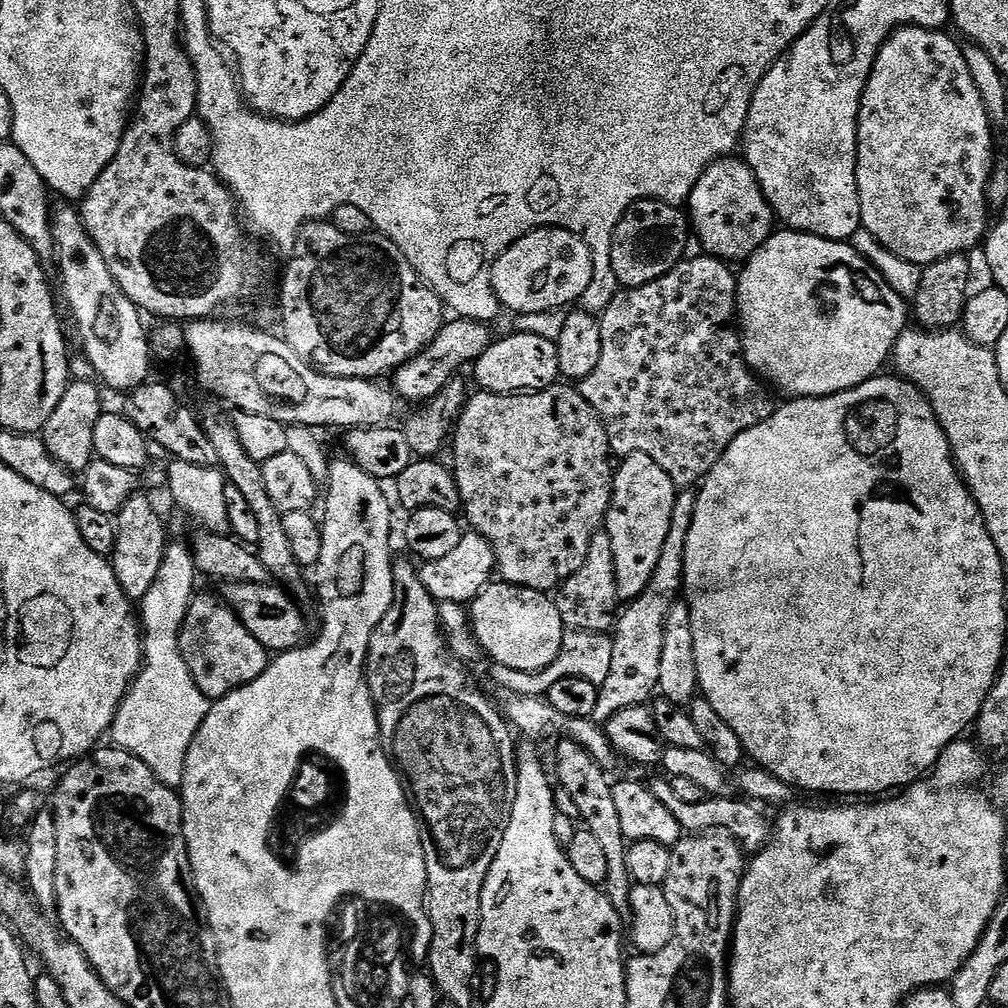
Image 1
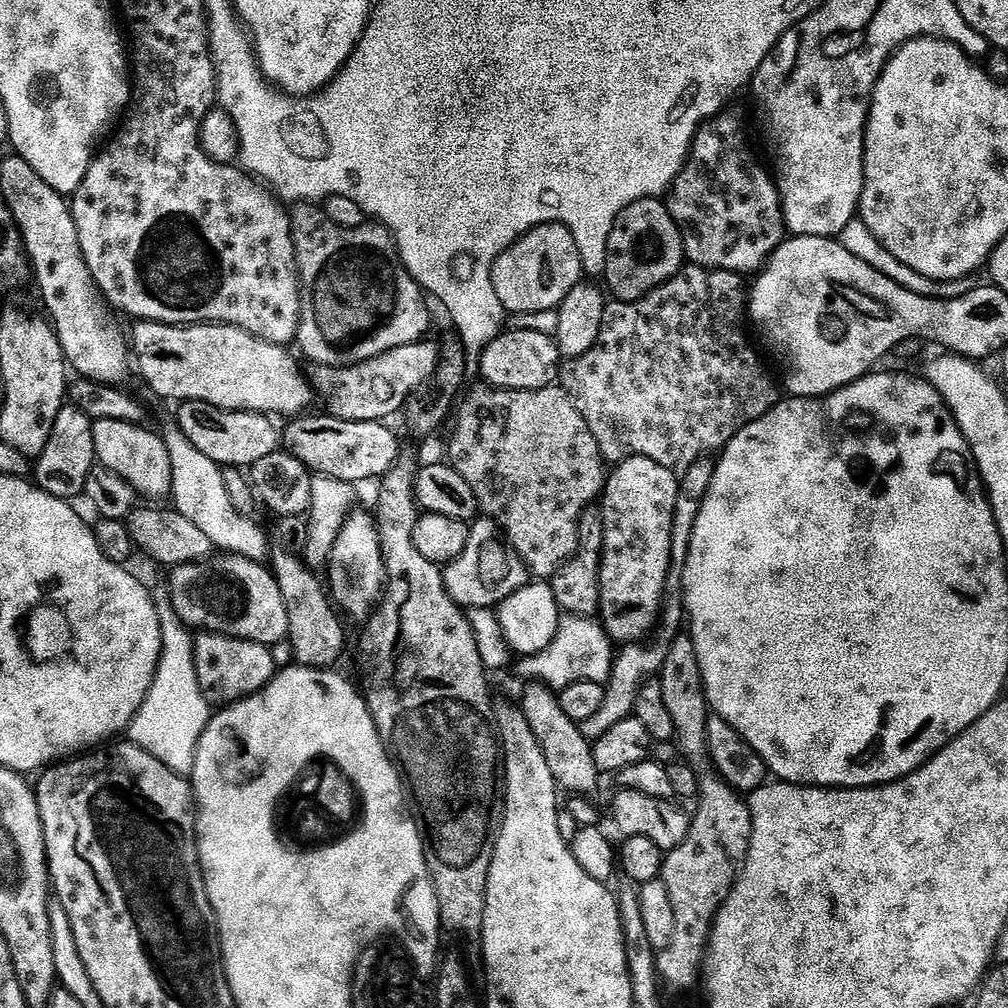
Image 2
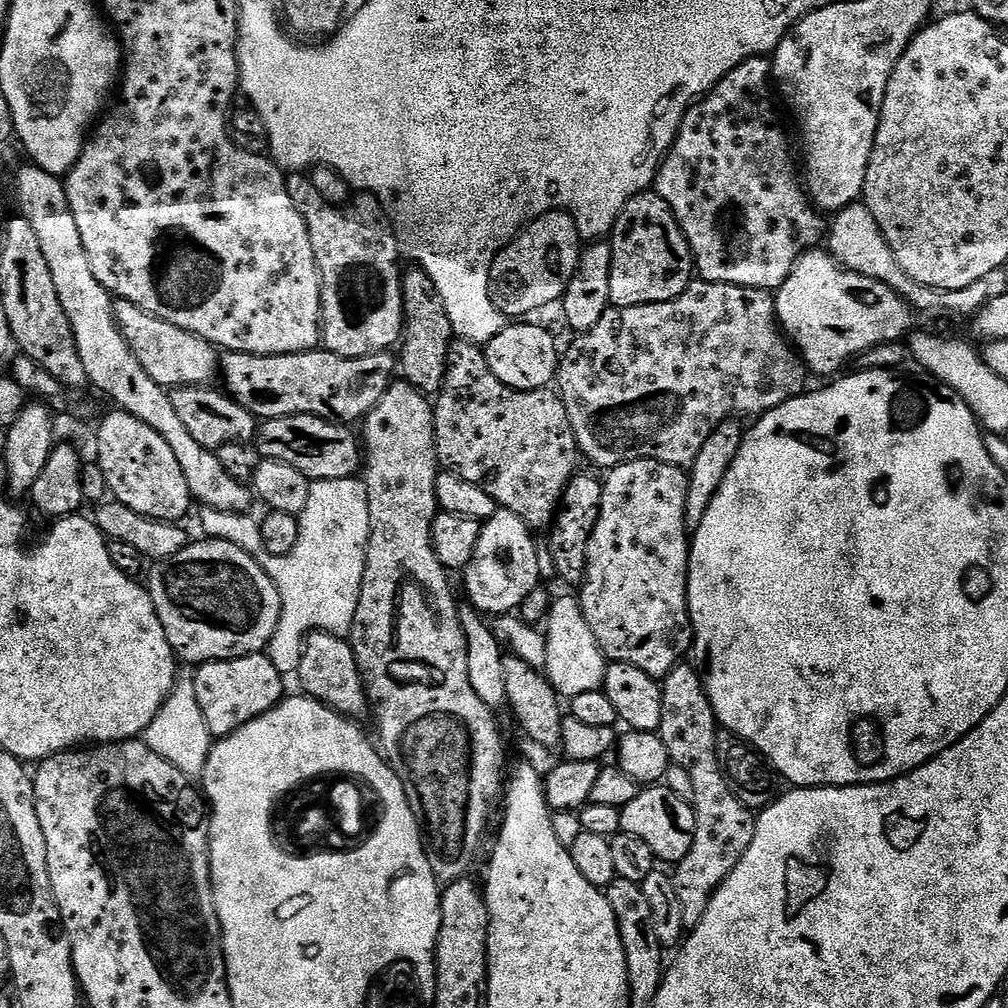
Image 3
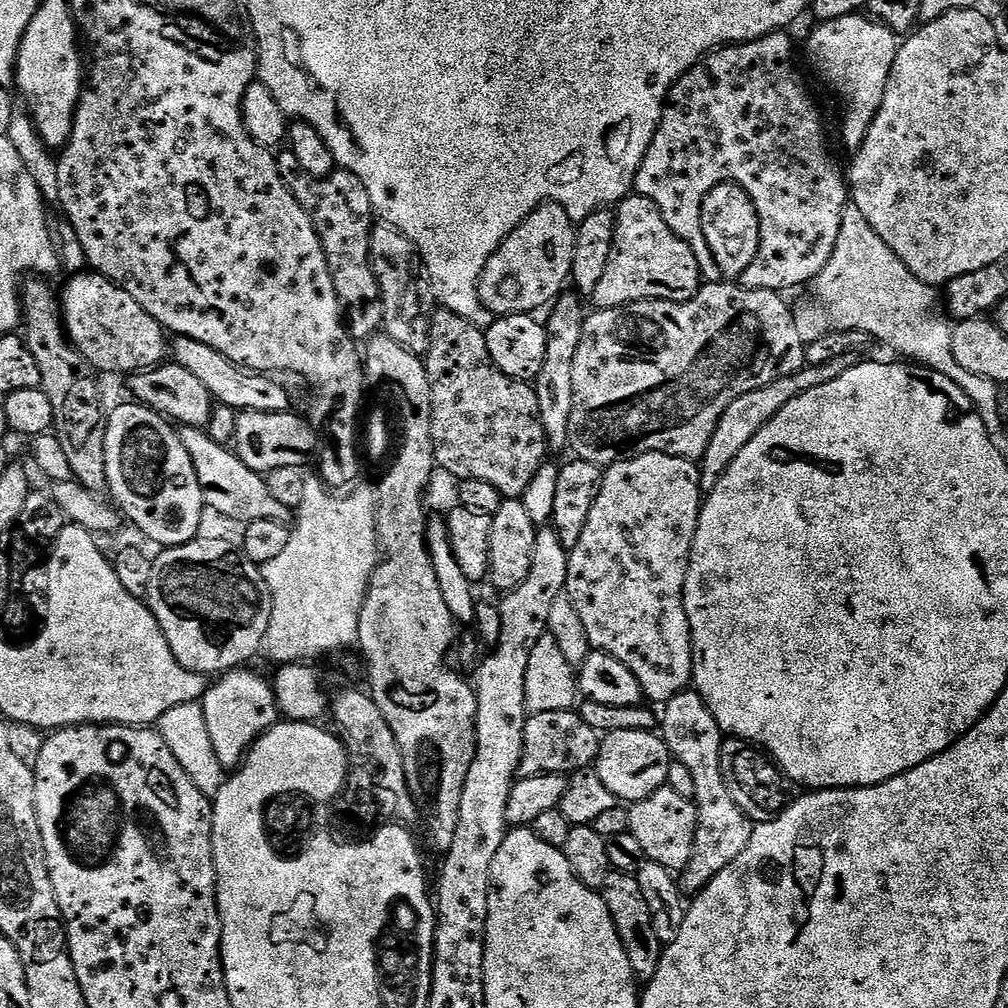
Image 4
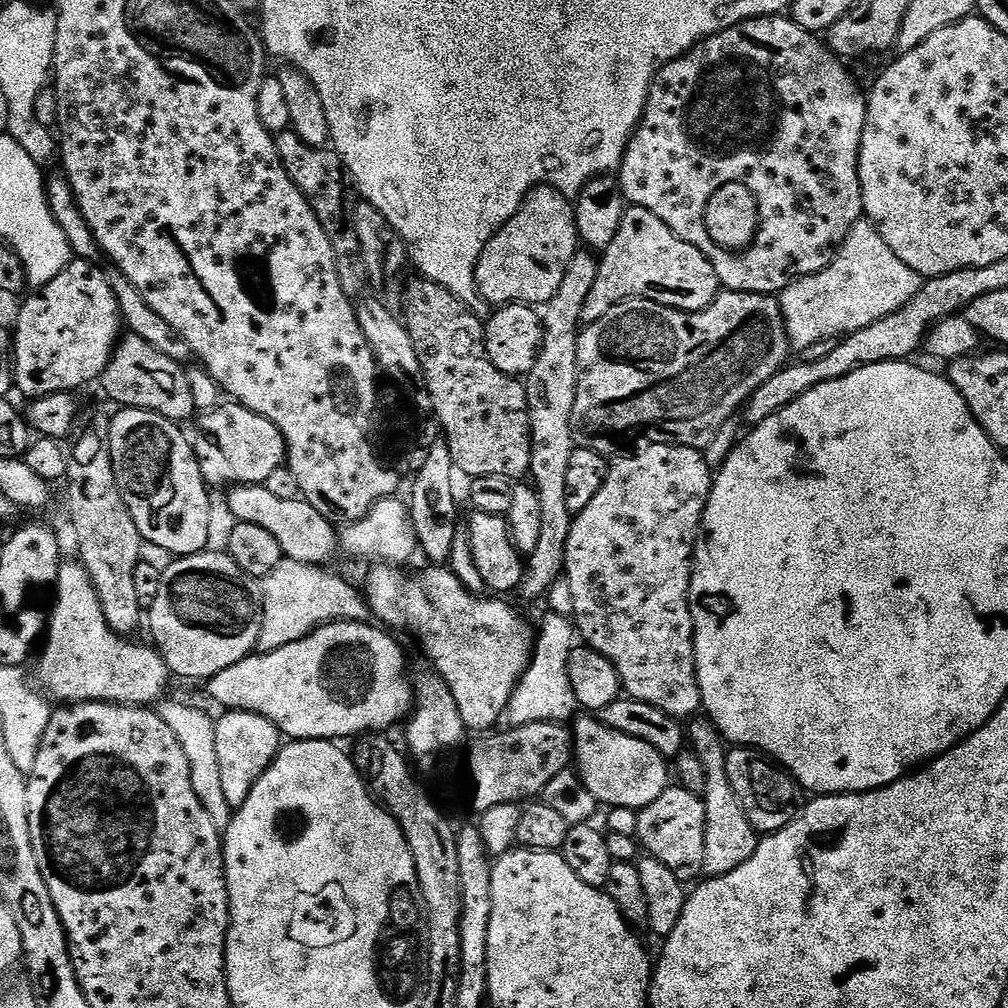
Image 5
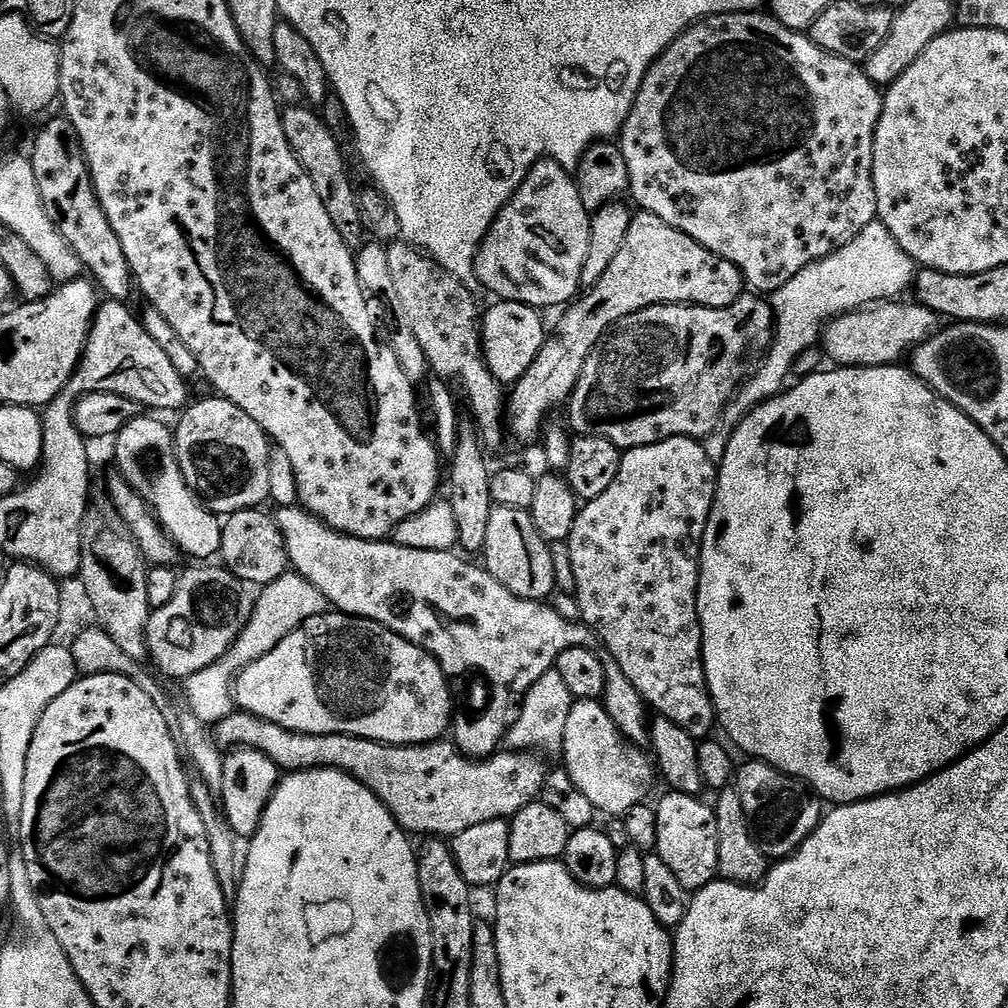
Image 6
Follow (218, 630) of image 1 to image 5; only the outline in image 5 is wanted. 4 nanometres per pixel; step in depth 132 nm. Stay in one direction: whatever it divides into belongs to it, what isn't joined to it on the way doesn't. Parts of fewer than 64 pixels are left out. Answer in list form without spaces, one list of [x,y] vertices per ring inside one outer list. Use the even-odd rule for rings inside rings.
[[[253,712],[223,713],[224,717],[216,720],[216,740],[218,749],[218,766],[222,781],[222,790],[226,793],[226,802],[232,809],[238,809],[250,798],[250,790],[266,774],[266,770],[274,762],[282,747],[282,734],[262,714]]]

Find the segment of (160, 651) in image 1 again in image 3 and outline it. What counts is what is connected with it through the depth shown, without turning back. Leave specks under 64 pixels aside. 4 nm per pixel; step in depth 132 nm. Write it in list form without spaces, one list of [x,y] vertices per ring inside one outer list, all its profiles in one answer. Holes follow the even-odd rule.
[[[191,678],[177,679],[172,693],[166,698],[162,710],[158,710],[154,722],[150,722],[150,726],[144,731],[142,739],[150,746],[150,750],[154,750],[154,754],[166,758],[166,762],[182,770],[182,774],[190,778],[203,777],[214,737],[206,726],[206,718],[202,718],[202,706],[198,706],[198,694],[194,694]]]

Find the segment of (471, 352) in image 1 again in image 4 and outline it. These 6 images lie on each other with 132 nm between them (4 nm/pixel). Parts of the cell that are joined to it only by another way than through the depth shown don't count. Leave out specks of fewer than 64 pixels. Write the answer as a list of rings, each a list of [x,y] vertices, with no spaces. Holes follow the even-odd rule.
[[[176,336],[170,344],[170,354],[175,364],[182,366],[182,370],[190,370],[202,386],[212,395],[216,404],[225,404],[235,408],[237,413],[265,412],[278,414],[289,411],[293,407],[292,396],[279,384],[277,377],[263,372],[249,372],[248,369],[230,362],[226,354],[218,354],[214,346],[206,346],[206,342],[198,342],[194,338]]]

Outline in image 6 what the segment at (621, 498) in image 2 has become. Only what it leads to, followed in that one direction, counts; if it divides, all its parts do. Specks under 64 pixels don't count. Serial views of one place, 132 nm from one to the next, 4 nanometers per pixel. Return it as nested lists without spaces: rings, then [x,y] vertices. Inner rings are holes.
[[[690,436],[627,449],[620,457],[618,474],[610,487],[577,511],[566,541],[574,566],[574,595],[581,607],[580,620],[596,633],[601,645],[608,647],[607,655],[622,666],[622,674],[634,682],[634,690],[638,690],[645,705],[697,738],[711,737],[712,727],[715,729],[718,724],[704,669],[696,597],[700,547],[714,506],[717,475],[717,461],[706,454],[699,439]]]

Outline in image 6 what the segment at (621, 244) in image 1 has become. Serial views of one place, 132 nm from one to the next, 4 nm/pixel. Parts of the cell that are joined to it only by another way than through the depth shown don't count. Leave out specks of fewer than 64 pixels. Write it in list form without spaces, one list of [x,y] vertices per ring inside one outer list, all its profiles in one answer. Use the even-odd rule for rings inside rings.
[[[637,211],[630,222],[630,230],[626,230],[626,242],[622,242],[622,250],[618,250],[606,274],[559,313],[561,316],[556,325],[553,328],[551,325],[544,337],[538,358],[534,358],[534,366],[511,385],[506,400],[506,428],[511,439],[513,436],[524,444],[541,439],[549,419],[548,412],[554,411],[559,404],[560,407],[567,405],[572,399],[582,366],[590,362],[594,350],[599,349],[604,337],[622,317],[655,304],[725,308],[745,292],[744,275],[734,262],[726,262],[726,258],[706,250],[706,246],[674,230],[674,226],[662,222],[662,218]]]

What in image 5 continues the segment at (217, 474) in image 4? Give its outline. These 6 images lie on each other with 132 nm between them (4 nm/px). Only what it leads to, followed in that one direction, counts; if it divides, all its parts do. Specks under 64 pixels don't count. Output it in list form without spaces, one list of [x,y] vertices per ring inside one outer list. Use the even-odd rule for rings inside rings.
[[[242,484],[233,487],[228,494],[228,508],[233,516],[231,519],[242,524],[262,526],[262,530],[274,534],[287,559],[303,564],[331,565],[331,560],[336,556],[336,548],[338,552],[338,532],[332,529],[335,528],[333,521],[318,514],[318,510],[314,510],[308,500],[277,498],[262,484]]]

